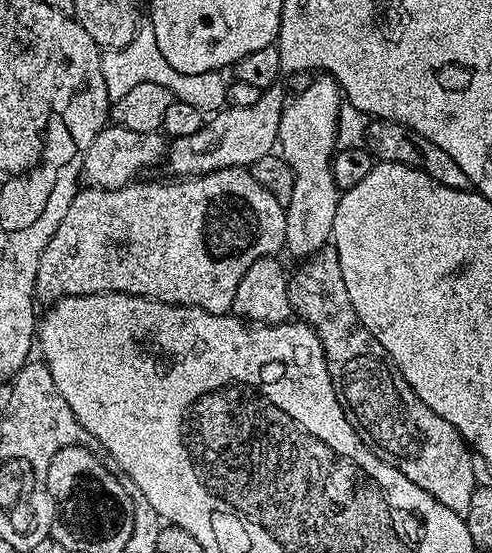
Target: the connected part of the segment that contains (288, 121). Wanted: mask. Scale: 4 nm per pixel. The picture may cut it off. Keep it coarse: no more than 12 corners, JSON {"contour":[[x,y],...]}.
{"contour":[[317,75],[279,121],[295,175],[285,249],[330,244],[341,193],[333,178],[343,94]]}

